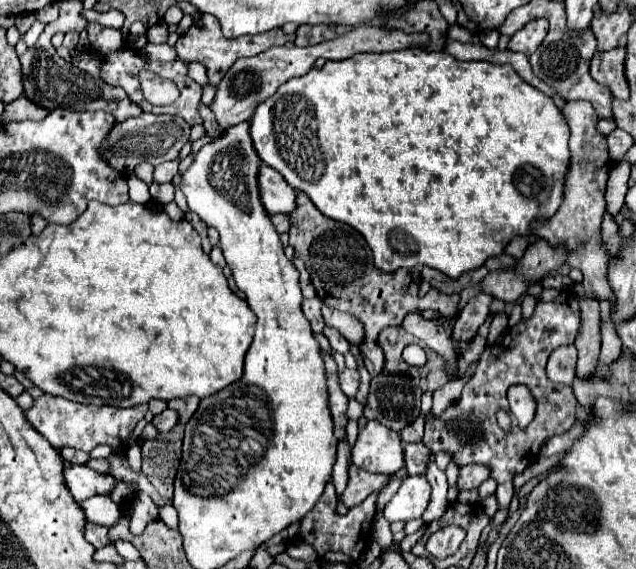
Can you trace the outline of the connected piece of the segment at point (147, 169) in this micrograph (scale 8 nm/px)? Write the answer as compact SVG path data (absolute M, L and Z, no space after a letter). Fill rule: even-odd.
M143 162L143 164L139 164L137 168L135 168L135 172L133 172L139 180L143 180L145 184L151 184L153 182L153 166L151 164L147 164L147 162Z

